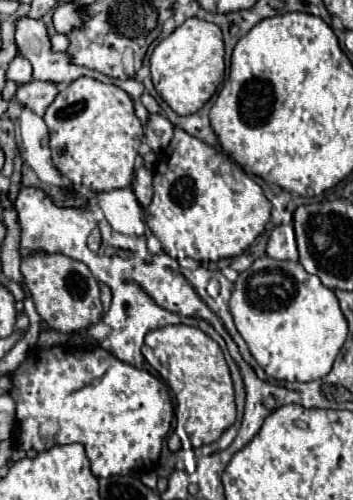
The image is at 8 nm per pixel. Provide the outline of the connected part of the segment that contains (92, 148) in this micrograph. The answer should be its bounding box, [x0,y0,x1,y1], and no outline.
[44,77,144,193]

